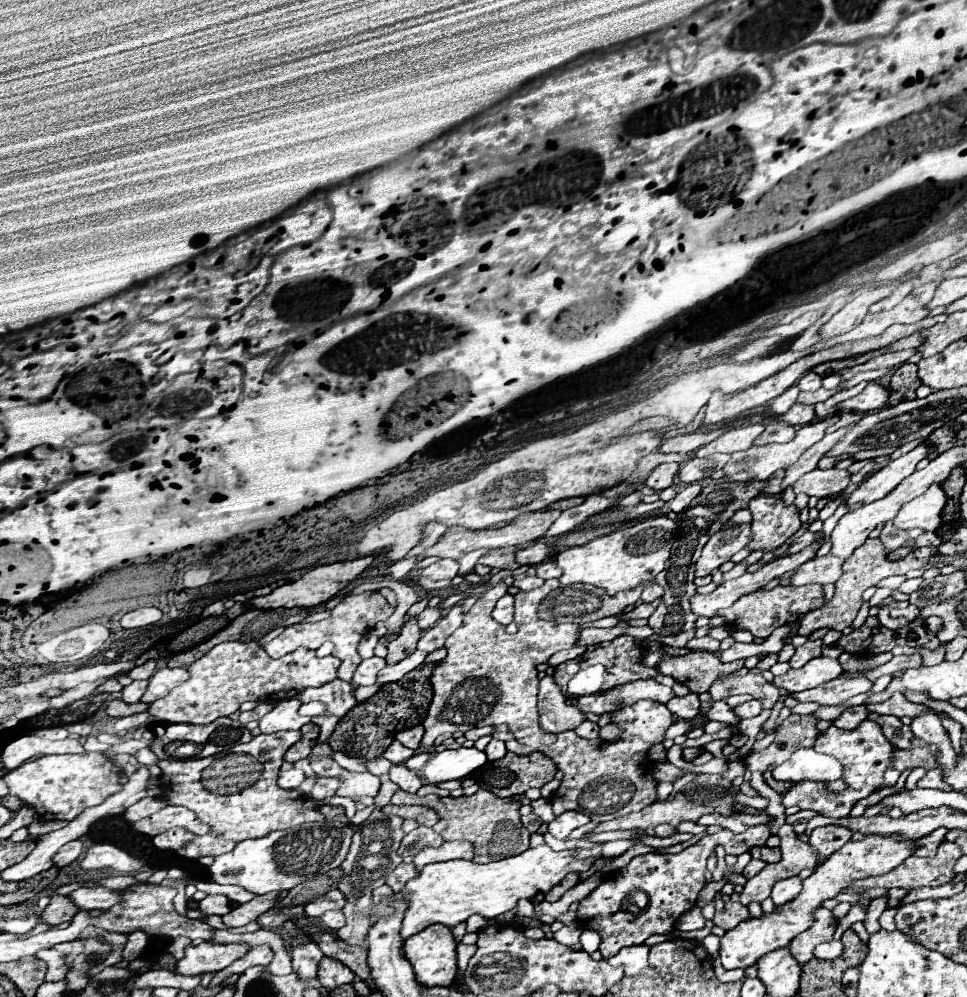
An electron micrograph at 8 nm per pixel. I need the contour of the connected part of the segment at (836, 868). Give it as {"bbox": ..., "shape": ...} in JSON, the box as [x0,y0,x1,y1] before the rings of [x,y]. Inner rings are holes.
{"bbox":[720,835,918,969],"shape":[[[864,835],[864,839],[860,839],[860,841],[848,841],[842,849],[838,849],[824,863],[820,863],[808,879],[804,879],[802,893],[792,903],[786,903],[780,911],[774,911],[770,915],[762,915],[758,919],[744,921],[720,939],[720,961],[722,961],[724,969],[752,967],[762,955],[786,947],[798,933],[812,927],[812,911],[816,907],[820,907],[820,903],[824,899],[836,897],[842,889],[850,887],[850,883],[854,879],[884,875],[884,873],[896,869],[910,855],[914,855],[916,849],[918,849],[916,841],[906,839],[902,835]]]}

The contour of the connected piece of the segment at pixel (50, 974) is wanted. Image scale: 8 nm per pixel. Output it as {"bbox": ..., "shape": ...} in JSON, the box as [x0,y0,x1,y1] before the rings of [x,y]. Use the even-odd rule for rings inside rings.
{"bbox":[36,949,66,981],"shape":[[[44,949],[40,951],[40,955],[36,955],[38,959],[46,961],[48,971],[46,971],[46,981],[62,981],[64,979],[64,971],[66,971],[66,963],[64,963],[64,955],[54,951],[54,949]]]}

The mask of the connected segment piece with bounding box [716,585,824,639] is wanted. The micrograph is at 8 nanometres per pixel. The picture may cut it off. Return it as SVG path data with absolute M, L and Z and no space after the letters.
M778 585L770 591L756 591L748 597L742 597L738 599L732 607L728 609L720 609L716 615L724 619L724 625L730 627L730 629L746 629L750 631L754 637L762 637L766 639L776 627L788 623L788 621L794 621L796 617L812 611L812 609L818 609L824 605L824 593L822 593L822 587L794 587L794 585Z

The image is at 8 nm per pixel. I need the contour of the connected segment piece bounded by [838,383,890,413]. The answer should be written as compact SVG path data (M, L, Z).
M868 383L866 389L860 395L856 395L856 397L852 397L848 401L842 401L838 405L838 411L856 411L856 413L876 411L878 407L888 403L888 395L890 395L890 391L886 391L882 385Z

